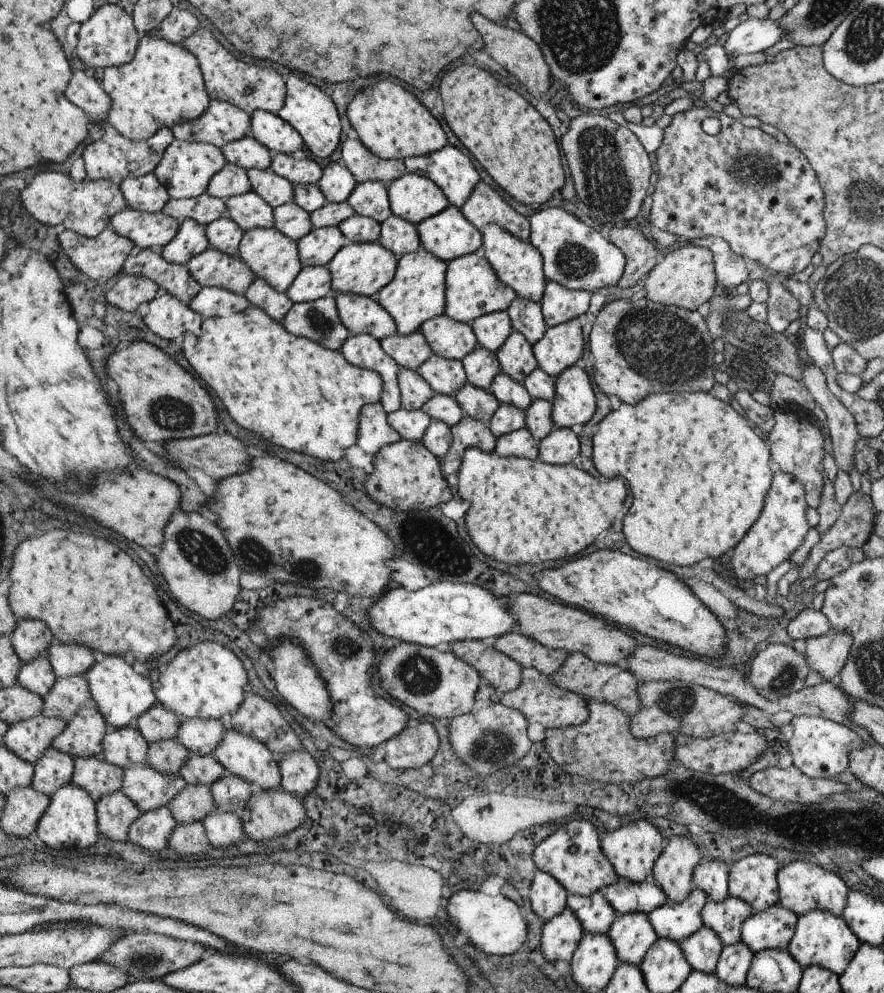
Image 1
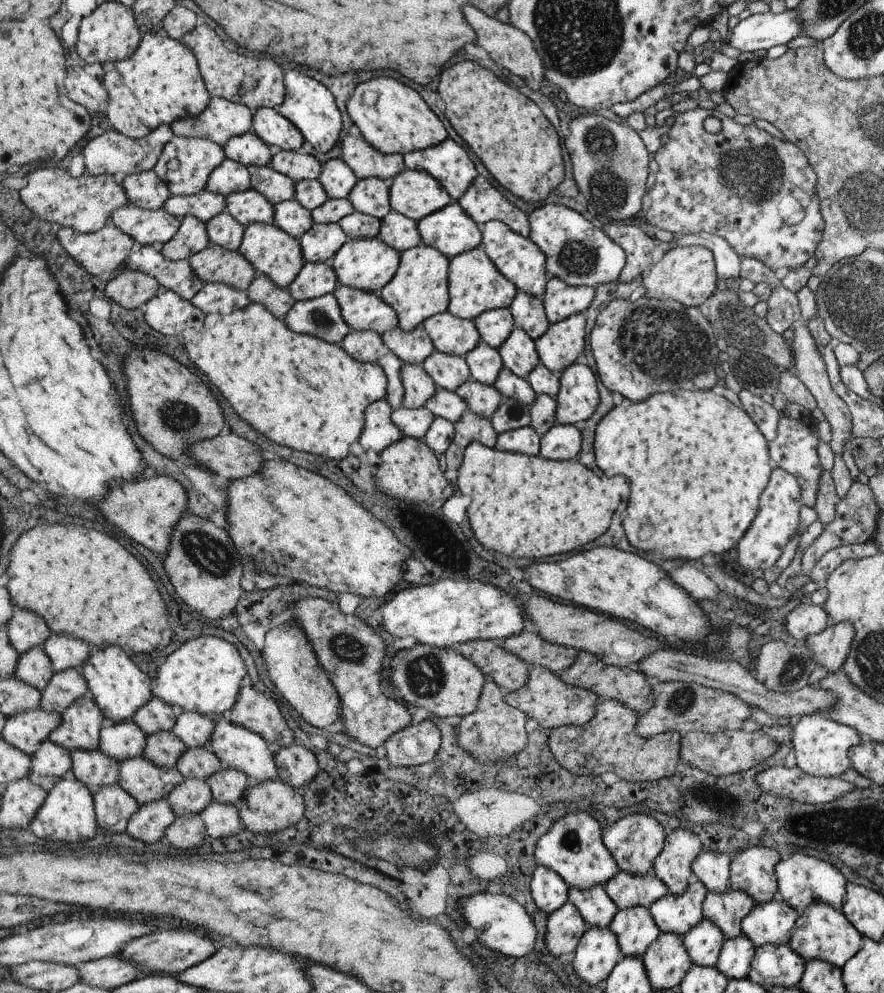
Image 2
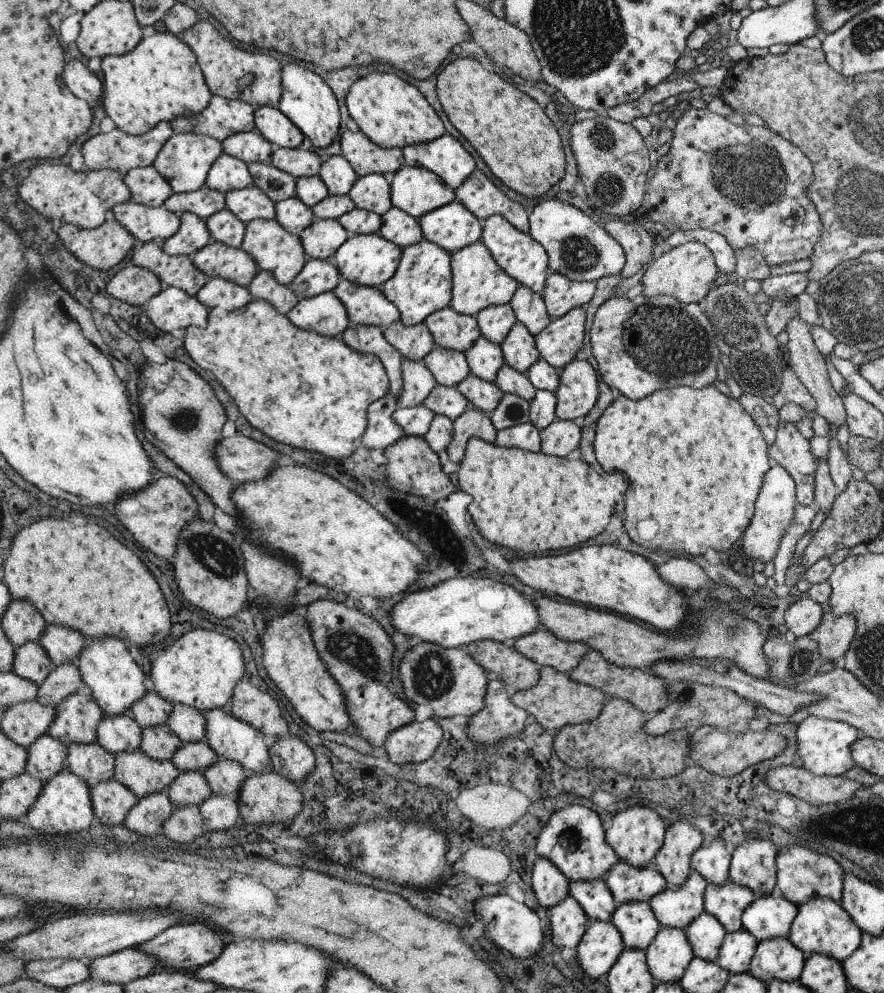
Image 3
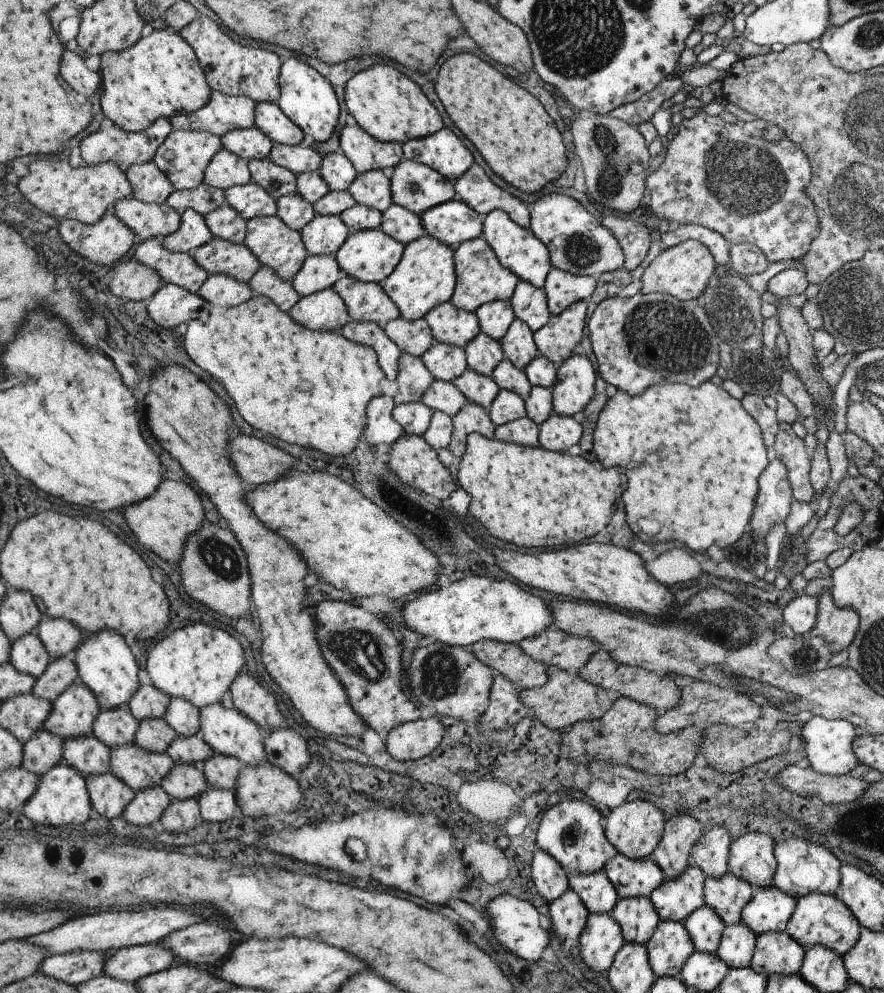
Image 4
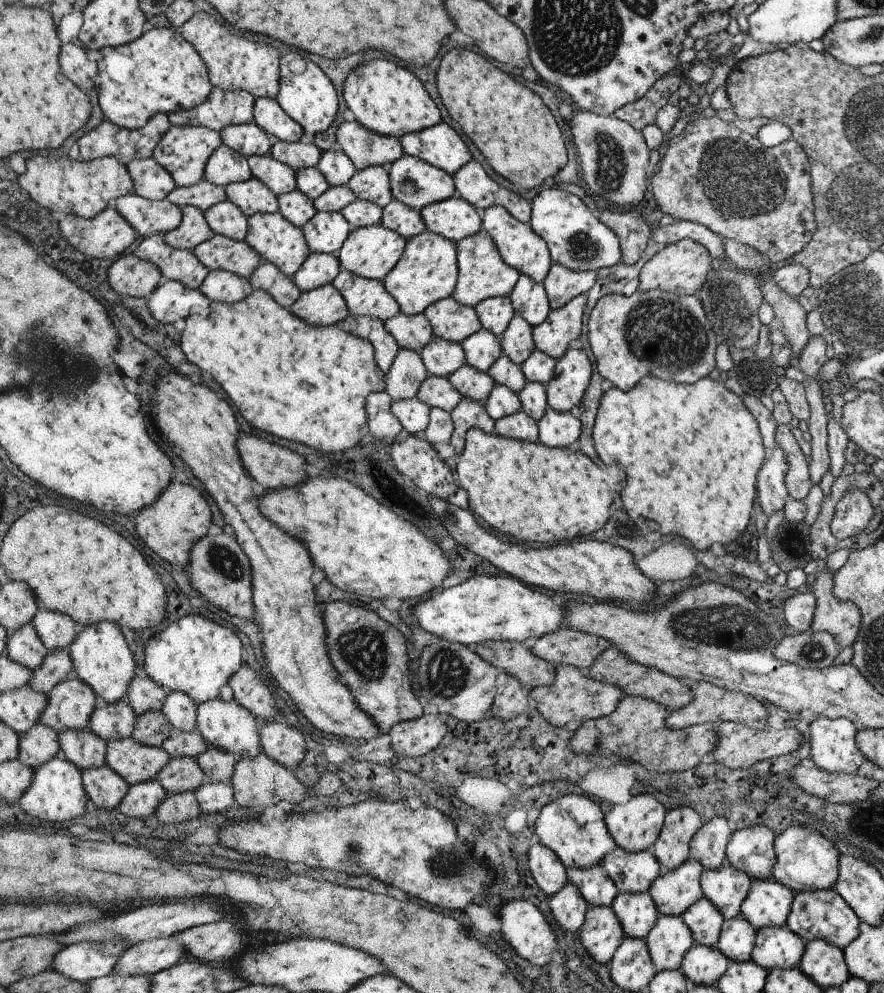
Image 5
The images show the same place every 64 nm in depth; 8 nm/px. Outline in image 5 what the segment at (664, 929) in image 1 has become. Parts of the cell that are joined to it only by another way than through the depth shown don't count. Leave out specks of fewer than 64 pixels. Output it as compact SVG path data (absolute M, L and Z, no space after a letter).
M689 856L679 868L671 872L663 870L661 876L651 882L647 892L655 900L661 916L681 916L703 896L701 872L703 866Z

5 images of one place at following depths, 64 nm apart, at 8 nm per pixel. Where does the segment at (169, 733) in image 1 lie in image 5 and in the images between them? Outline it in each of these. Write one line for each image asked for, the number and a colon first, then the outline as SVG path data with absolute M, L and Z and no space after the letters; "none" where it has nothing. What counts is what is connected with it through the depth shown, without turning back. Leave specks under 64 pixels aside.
2: M153 696L147 704L137 708L137 712L129 720L135 722L149 736L155 732L171 732L171 728L175 726L175 718L177 718L175 712L177 708Z
3: M147 692L147 696L139 698L131 708L129 708L129 716L141 726L161 726L163 722L167 724L169 716L173 712L173 704L169 700L165 700L163 696L159 696L157 692Z
4: M143 684L133 696L131 700L125 704L125 708L137 718L137 722L141 720L151 720L151 718L163 718L169 706L169 696L161 690L157 690L155 686Z
5: M135 676L125 694L125 702L135 710L137 716L145 712L159 712L163 708L165 698L167 690L149 676Z

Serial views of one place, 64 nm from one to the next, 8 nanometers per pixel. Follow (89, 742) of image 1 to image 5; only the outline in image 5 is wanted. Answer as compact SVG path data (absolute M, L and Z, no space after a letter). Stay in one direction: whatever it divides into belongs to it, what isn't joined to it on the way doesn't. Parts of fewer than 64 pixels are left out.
M65 676L51 688L39 724L53 728L57 734L65 730L85 730L89 728L97 702L99 700L91 686L81 682L77 676Z

